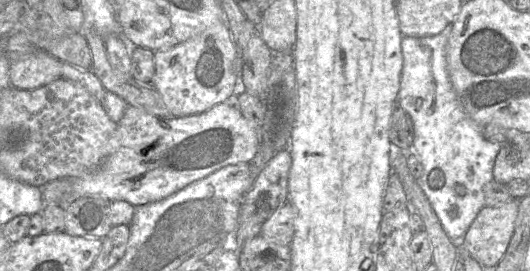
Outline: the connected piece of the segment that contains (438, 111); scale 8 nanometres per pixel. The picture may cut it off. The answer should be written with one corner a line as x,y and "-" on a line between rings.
448,26
434,36
403,36
401,41
403,67
398,98
404,111
413,121
412,151
423,166
423,173
417,182
427,196
446,234
452,241
459,242
485,207
485,188
494,179
494,165
502,143
488,141
483,135
484,126
476,123
459,101
447,67
446,52
450,28
451,26

